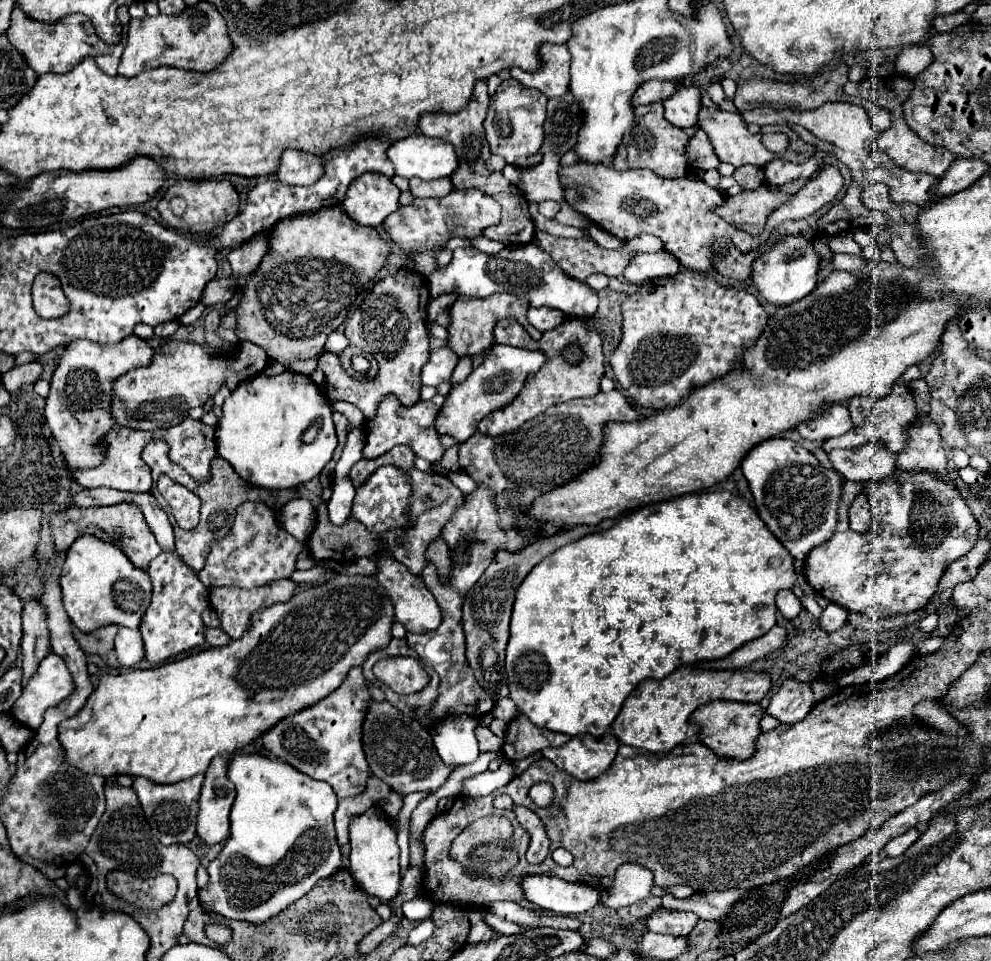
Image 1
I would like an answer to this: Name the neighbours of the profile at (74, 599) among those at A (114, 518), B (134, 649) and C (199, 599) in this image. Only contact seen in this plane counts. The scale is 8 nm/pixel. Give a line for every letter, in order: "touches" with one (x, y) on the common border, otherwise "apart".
A: touches (114, 545)
B: touches (128, 627)
C: touches (150, 598)

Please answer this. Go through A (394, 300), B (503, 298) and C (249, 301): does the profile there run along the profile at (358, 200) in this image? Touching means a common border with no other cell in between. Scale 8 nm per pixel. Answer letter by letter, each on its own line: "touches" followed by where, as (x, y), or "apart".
A: apart
B: apart
C: touches (356, 222)

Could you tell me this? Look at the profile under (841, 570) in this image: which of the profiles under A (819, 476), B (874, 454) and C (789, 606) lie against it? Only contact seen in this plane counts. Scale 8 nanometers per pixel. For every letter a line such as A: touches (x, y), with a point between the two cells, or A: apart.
A: touches (836, 524)
B: touches (873, 481)
C: apart

